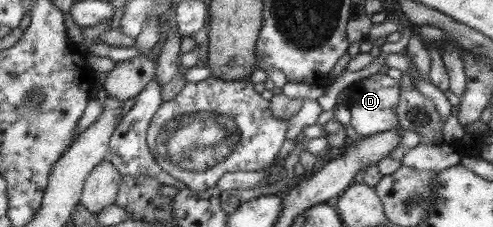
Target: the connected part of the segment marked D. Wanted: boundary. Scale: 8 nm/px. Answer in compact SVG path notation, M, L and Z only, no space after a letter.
M378 73L366 79L351 83L346 96L346 107L350 112L350 125L362 138L374 133L387 132L397 128L395 107L399 101L398 80L390 77L380 77Z

